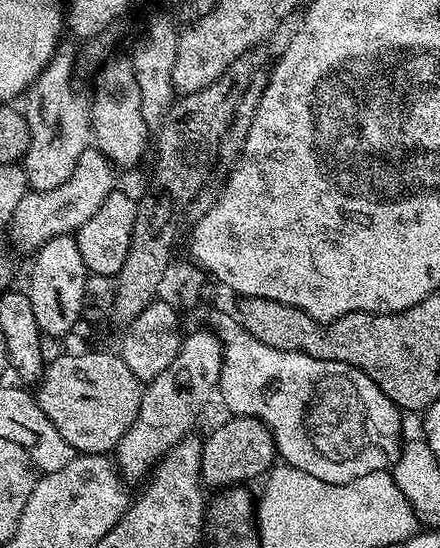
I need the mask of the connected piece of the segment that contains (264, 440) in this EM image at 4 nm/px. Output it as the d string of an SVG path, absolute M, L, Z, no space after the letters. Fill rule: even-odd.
M230 416L227 419L210 435L205 435L202 444L202 486L206 488L225 488L249 483L249 478L261 479L278 458L278 449L268 424L252 416Z

